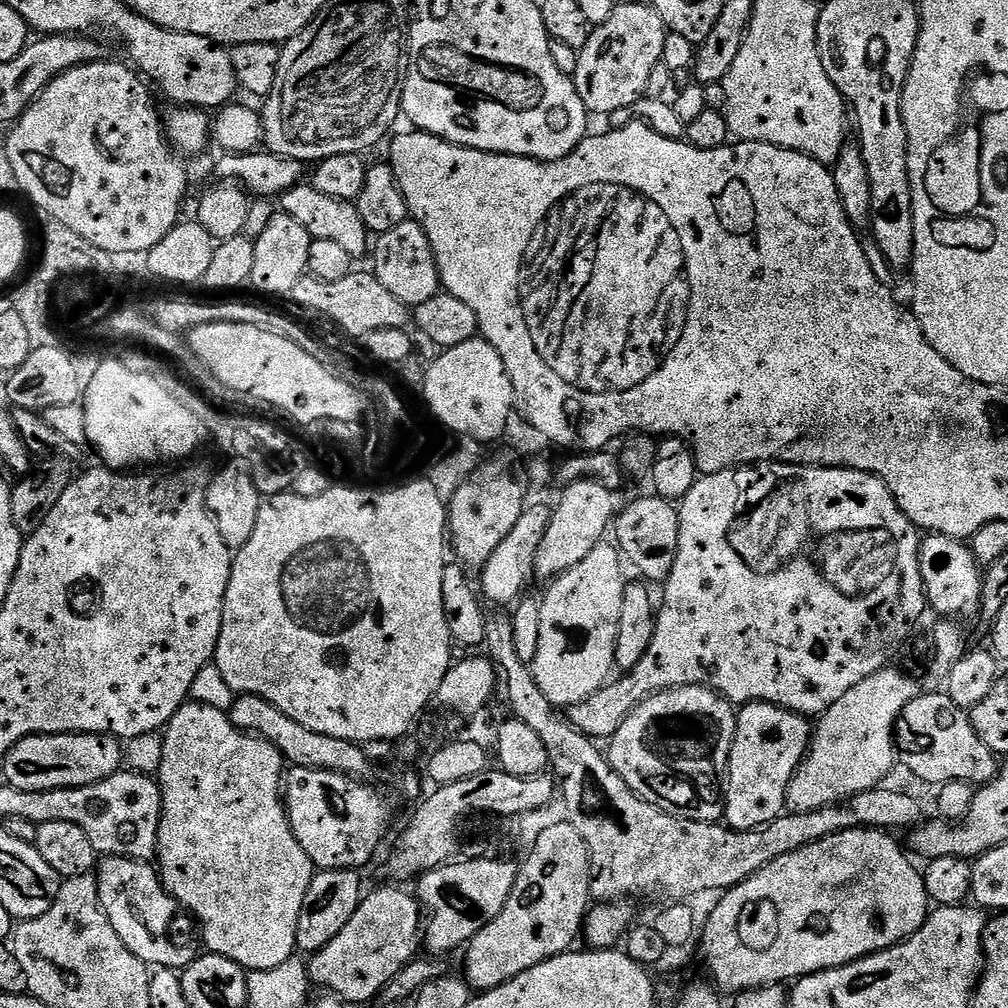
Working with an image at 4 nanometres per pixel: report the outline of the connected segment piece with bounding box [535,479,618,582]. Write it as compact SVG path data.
M582 479L569 483L564 488L564 497L560 505L555 505L552 521L546 530L546 538L542 538L542 546L538 550L535 575L541 576L544 582L551 582L564 572L569 572L590 550L594 550L605 539L604 531L613 527L618 515L617 493L595 479Z

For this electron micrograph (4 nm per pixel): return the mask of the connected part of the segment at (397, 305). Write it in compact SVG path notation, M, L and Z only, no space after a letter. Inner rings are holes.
M353 270L338 282L326 282L317 276L306 274L298 278L290 300L304 308L313 308L324 316L329 316L348 336L368 337L380 330L407 329L410 324L410 309L407 304L398 302L382 282L371 271Z

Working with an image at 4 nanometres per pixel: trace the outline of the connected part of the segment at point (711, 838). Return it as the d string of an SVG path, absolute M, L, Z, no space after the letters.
M489 615L483 647L488 659L496 665L502 677L502 692L508 695L508 708L512 711L509 713L515 719L526 722L526 726L530 726L530 730L534 730L534 734L542 738L542 746L546 746L548 763L555 779L564 780L562 796L564 792L564 808L568 811L567 823L572 824L578 834L582 834L588 847L588 861L592 863L593 901L624 902L632 898L628 896L665 896L665 901L668 902L684 902L692 898L688 896L700 896L703 892L720 894L729 888L735 888L743 880L750 879L758 870L770 866L770 862L782 858L782 854L794 854L794 850L802 850L822 838L830 838L834 834L855 828L911 830L925 819L923 806L910 793L895 792L894 789L888 788L889 786L871 788L857 796L850 796L839 804L822 806L818 810L789 811L766 826L745 832L739 832L720 822L707 824L701 820L671 816L669 812L646 802L638 793L630 790L630 786L626 786L624 779L612 768L607 755L601 749L599 752L596 749L599 747L569 723L567 717L548 701L546 694L542 694L542 686L538 686L529 661L523 660L516 649L516 628L510 617Z

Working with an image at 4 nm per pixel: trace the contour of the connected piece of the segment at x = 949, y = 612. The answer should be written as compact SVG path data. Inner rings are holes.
M928 534L920 541L920 569L924 593L928 595L928 608L936 611L937 617L965 622L979 617L980 595L982 594L982 565L971 547L963 540L949 536Z

